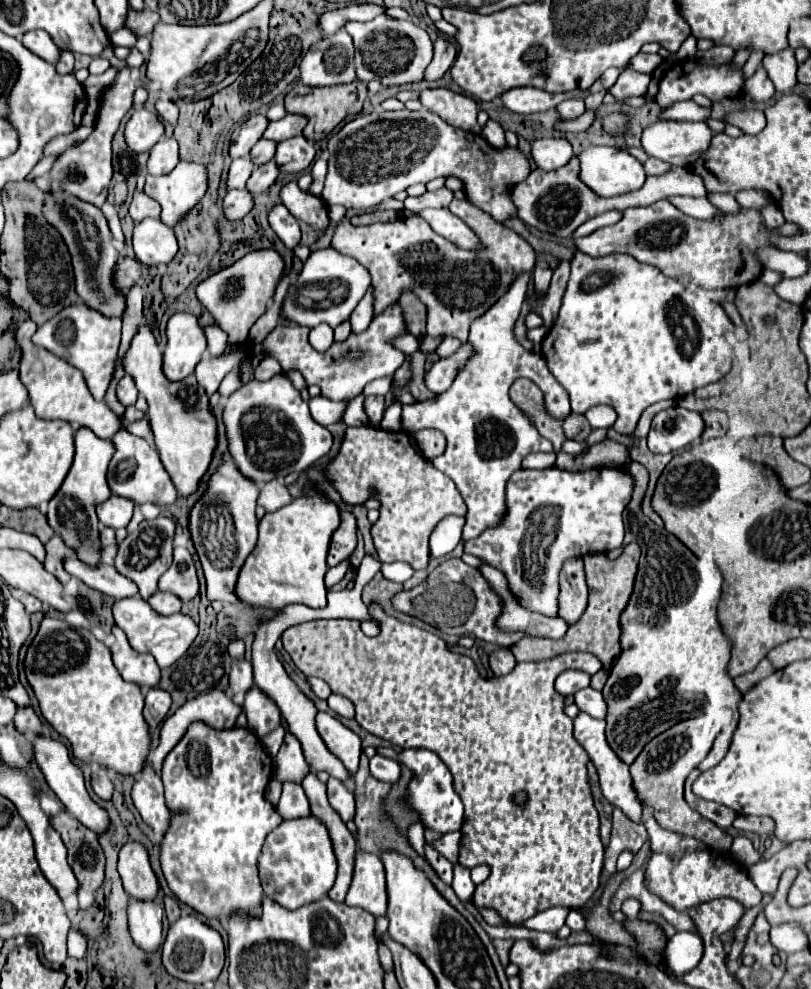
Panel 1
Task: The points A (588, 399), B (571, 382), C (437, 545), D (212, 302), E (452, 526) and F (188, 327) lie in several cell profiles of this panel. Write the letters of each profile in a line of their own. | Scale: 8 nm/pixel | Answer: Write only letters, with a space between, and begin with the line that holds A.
A B
C E
D
F

